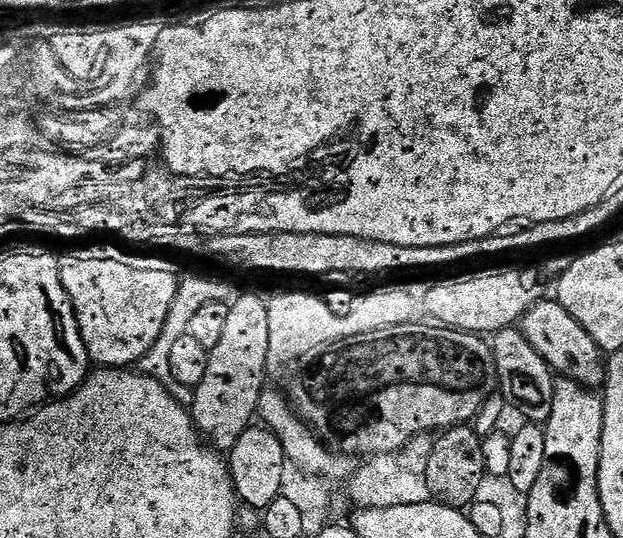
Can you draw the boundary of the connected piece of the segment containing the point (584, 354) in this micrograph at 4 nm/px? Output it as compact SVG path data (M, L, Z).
M557 300L539 301L523 317L521 328L525 339L529 339L529 343L537 351L537 355L541 355L541 359L545 359L547 366L559 377L570 377L572 381L587 386L591 391L599 391L604 388L604 354L585 327L565 307L559 305Z

